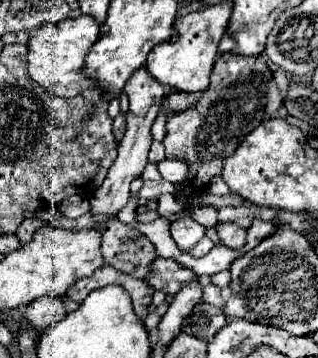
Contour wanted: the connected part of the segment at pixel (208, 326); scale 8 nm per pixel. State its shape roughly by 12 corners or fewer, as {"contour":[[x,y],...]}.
{"contour":[[199,301],[183,321],[183,333],[209,341],[227,319]]}

